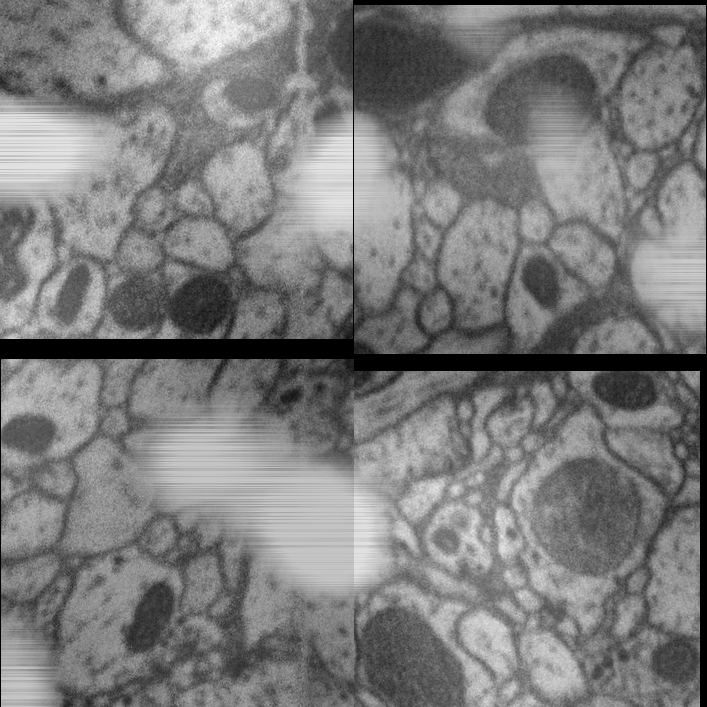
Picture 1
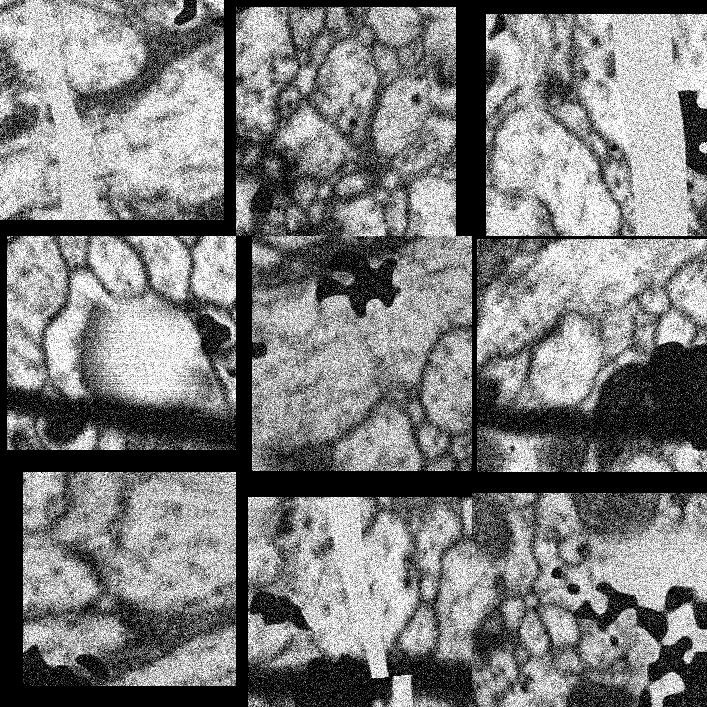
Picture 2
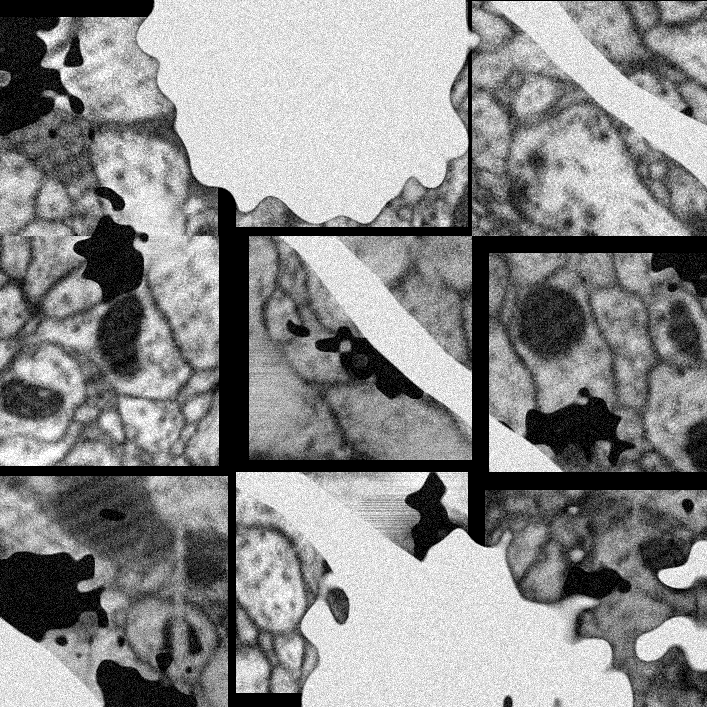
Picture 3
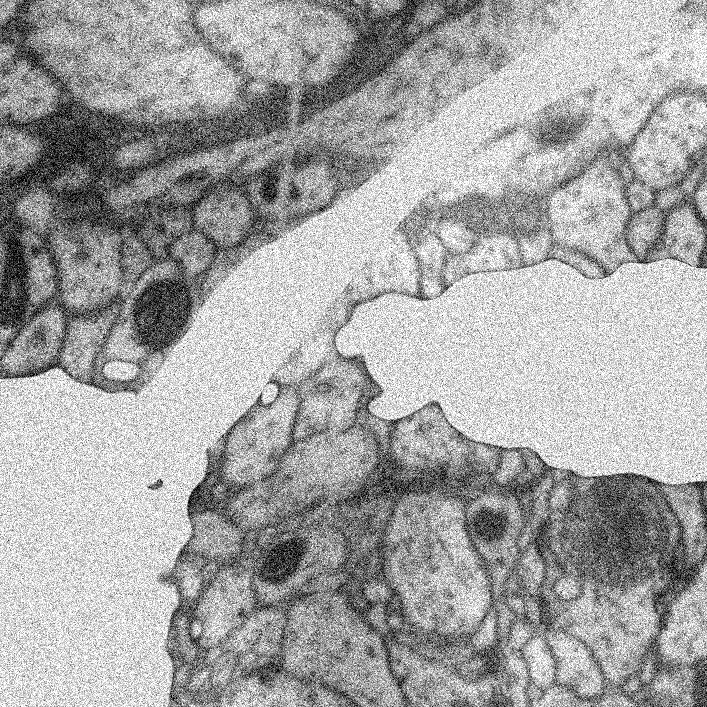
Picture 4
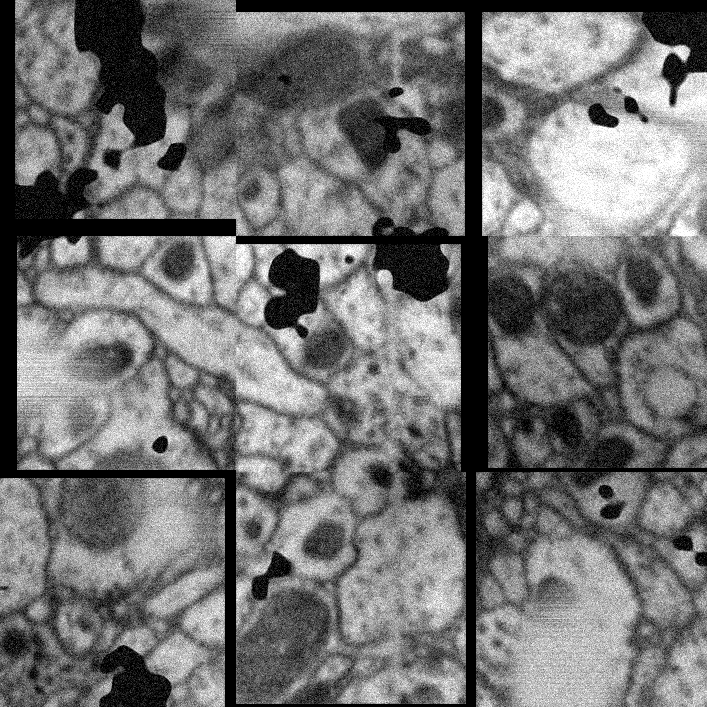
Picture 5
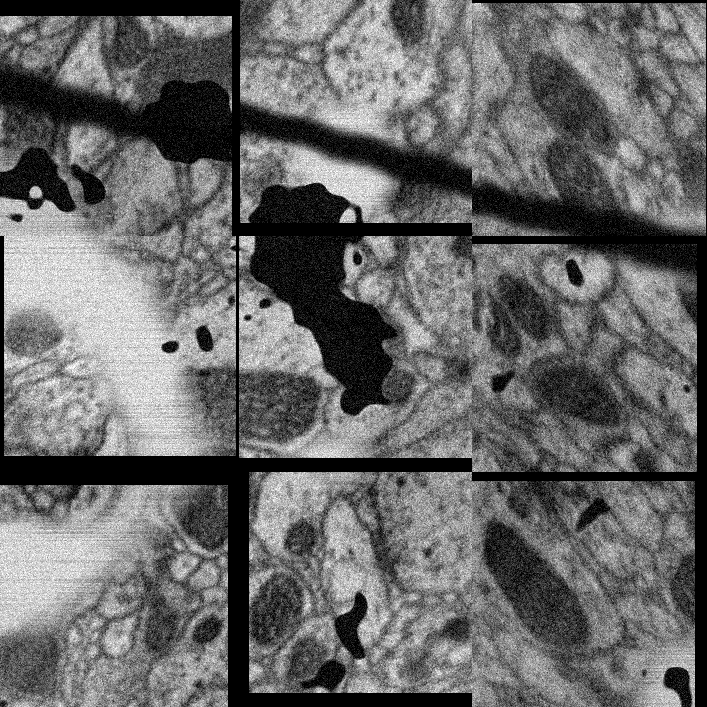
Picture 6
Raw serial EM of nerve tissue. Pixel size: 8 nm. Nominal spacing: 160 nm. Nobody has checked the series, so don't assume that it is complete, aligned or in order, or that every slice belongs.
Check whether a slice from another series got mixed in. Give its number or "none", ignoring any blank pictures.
6

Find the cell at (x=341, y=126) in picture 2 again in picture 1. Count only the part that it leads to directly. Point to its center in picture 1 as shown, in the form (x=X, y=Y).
(x=158, y=537)

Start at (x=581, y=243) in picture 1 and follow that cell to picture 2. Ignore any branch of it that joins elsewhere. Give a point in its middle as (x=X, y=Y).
(x=118, y=268)

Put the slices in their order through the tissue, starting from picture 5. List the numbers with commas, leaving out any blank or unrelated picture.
5, 1, 3, 4, 2

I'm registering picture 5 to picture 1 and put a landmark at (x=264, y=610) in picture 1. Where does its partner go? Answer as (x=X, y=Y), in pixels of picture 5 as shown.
(x=436, y=602)

